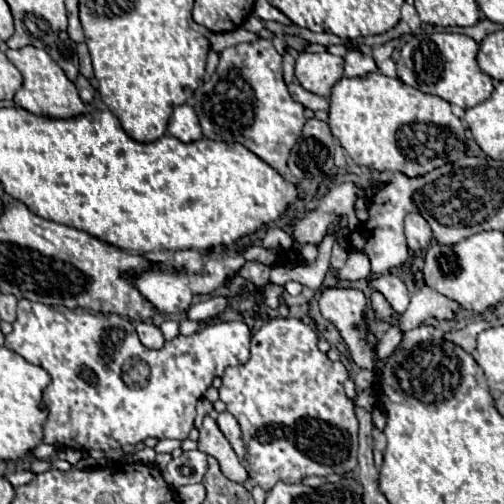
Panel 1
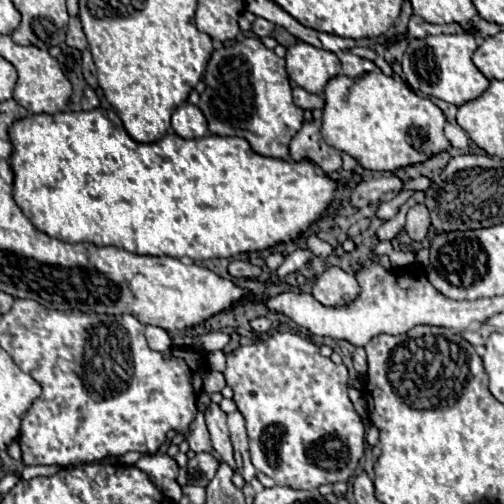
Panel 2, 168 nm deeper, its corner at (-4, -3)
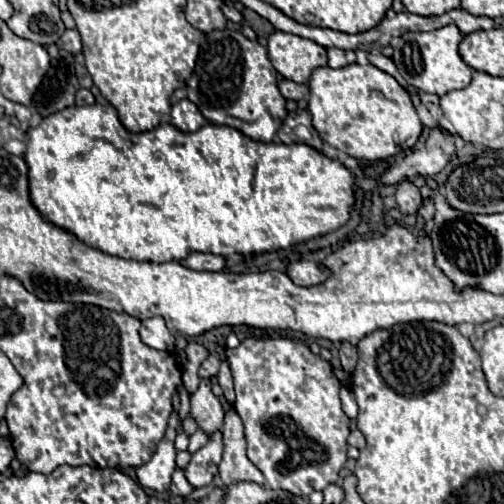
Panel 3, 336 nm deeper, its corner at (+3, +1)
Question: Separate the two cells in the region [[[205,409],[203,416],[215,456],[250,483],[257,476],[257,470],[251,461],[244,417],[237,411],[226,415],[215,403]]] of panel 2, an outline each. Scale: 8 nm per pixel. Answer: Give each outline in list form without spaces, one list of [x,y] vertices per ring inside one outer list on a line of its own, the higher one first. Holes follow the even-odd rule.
[[[211,403],[205,409],[203,416],[205,416],[205,423],[215,456],[219,457],[219,461],[226,462],[233,471],[236,471],[236,461],[227,426],[227,415],[215,403]]]
[[[237,411],[227,414],[227,426],[236,461],[236,471],[242,474],[248,484],[257,476],[257,470],[251,461],[244,417]]]

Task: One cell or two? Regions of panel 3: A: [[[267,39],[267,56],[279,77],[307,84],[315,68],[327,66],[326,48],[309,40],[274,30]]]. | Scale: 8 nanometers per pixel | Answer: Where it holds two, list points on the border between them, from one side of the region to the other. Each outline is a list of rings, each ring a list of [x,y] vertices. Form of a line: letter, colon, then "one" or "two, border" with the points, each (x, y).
A: one

